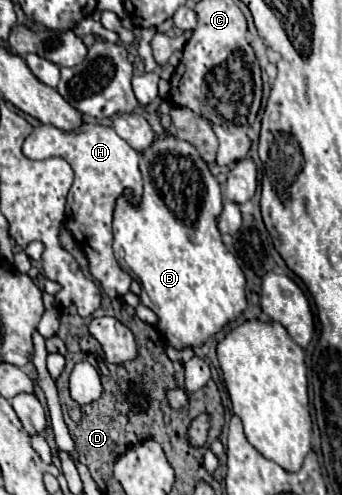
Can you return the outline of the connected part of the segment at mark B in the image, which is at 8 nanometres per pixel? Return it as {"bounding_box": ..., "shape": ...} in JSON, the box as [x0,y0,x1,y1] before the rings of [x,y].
{"bounding_box":[112,136,248,350],"shape":[[[164,136],[164,138],[158,138],[154,142],[154,146],[146,152],[146,154],[140,154],[140,170],[142,170],[142,178],[144,178],[144,196],[142,196],[142,204],[138,208],[132,208],[128,202],[126,202],[126,196],[122,196],[118,202],[116,202],[116,212],[114,212],[112,228],[114,232],[113,248],[115,257],[117,260],[124,260],[130,267],[121,267],[127,270],[134,280],[141,284],[142,282],[142,294],[140,294],[140,300],[144,306],[148,306],[156,316],[158,316],[158,324],[160,324],[160,330],[166,338],[166,342],[176,348],[176,350],[186,350],[186,348],[198,348],[198,346],[204,346],[214,334],[218,334],[226,324],[234,322],[240,318],[240,314],[246,310],[248,302],[246,302],[246,278],[244,278],[244,272],[240,270],[234,254],[224,246],[222,238],[220,238],[220,230],[218,230],[218,216],[222,214],[222,194],[220,194],[220,186],[216,182],[216,178],[210,174],[206,162],[202,162],[202,158],[198,158],[194,146],[190,146],[188,142],[182,142],[174,136]]]}

